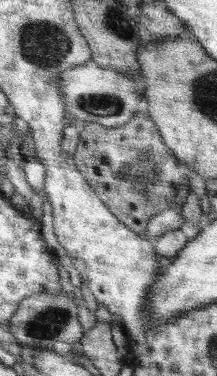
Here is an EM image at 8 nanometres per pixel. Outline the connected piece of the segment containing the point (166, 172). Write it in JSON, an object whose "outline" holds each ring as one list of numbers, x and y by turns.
{"outline":[[144,112,132,117,127,125,114,128,88,123,85,128,80,128,79,142,73,155,76,170,80,171,98,199,122,224,142,236,147,232,147,224,152,217,163,210,186,210,184,203,188,203,188,195,193,194,192,178,189,177,192,168,175,158,158,130,154,120]]}

